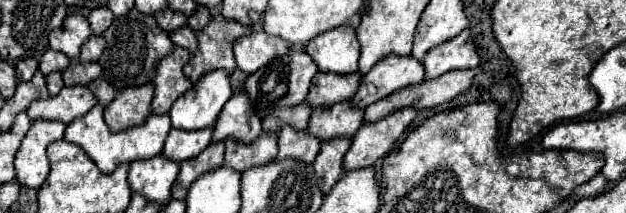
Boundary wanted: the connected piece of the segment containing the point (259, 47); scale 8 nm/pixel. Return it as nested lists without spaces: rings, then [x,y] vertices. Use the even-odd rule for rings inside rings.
[[[254,20],[252,34],[242,40],[236,40],[236,44],[234,44],[236,64],[246,74],[254,74],[256,70],[266,66],[274,58],[288,54],[288,50],[290,50],[290,46],[282,38],[270,36],[264,32],[262,20]]]

